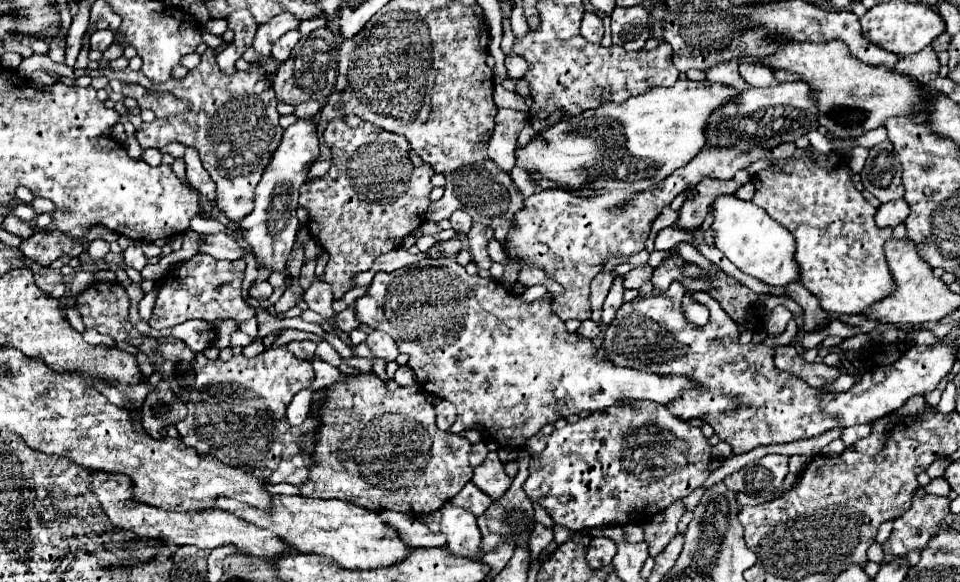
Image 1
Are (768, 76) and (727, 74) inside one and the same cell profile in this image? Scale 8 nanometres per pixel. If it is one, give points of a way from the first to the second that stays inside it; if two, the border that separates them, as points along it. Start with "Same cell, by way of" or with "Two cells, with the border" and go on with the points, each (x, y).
Two cells, with the border (739, 62), (740, 75), (746, 80), (746, 83), (749, 83), (751, 85), (751, 87)

